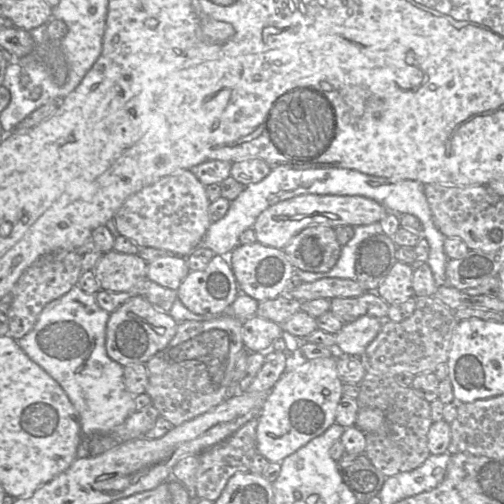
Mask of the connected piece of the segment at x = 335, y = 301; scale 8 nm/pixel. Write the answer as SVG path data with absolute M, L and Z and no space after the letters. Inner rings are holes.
M365 292L350 298L333 298L330 303L330 311L343 323L355 321L364 315L388 320L389 305L376 292Z

